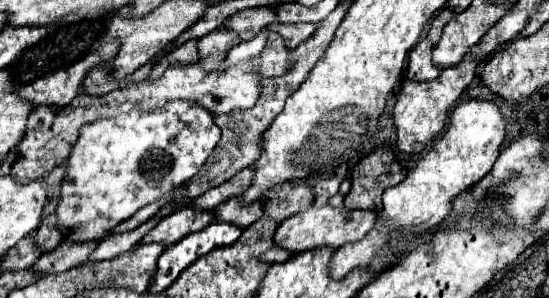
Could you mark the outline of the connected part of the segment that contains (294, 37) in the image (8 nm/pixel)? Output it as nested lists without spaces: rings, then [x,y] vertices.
[[[273,24],[273,26],[265,26],[267,30],[273,30],[277,34],[281,34],[285,46],[289,46],[291,50],[295,46],[299,46],[301,42],[305,42],[309,36],[313,36],[313,32],[317,30],[315,24]]]

